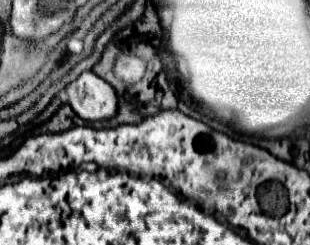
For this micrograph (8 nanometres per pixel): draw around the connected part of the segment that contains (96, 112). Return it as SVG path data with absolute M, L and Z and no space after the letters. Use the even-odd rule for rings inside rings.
M94 72L80 74L80 78L66 88L66 94L72 110L86 122L110 120L118 112L116 90Z

